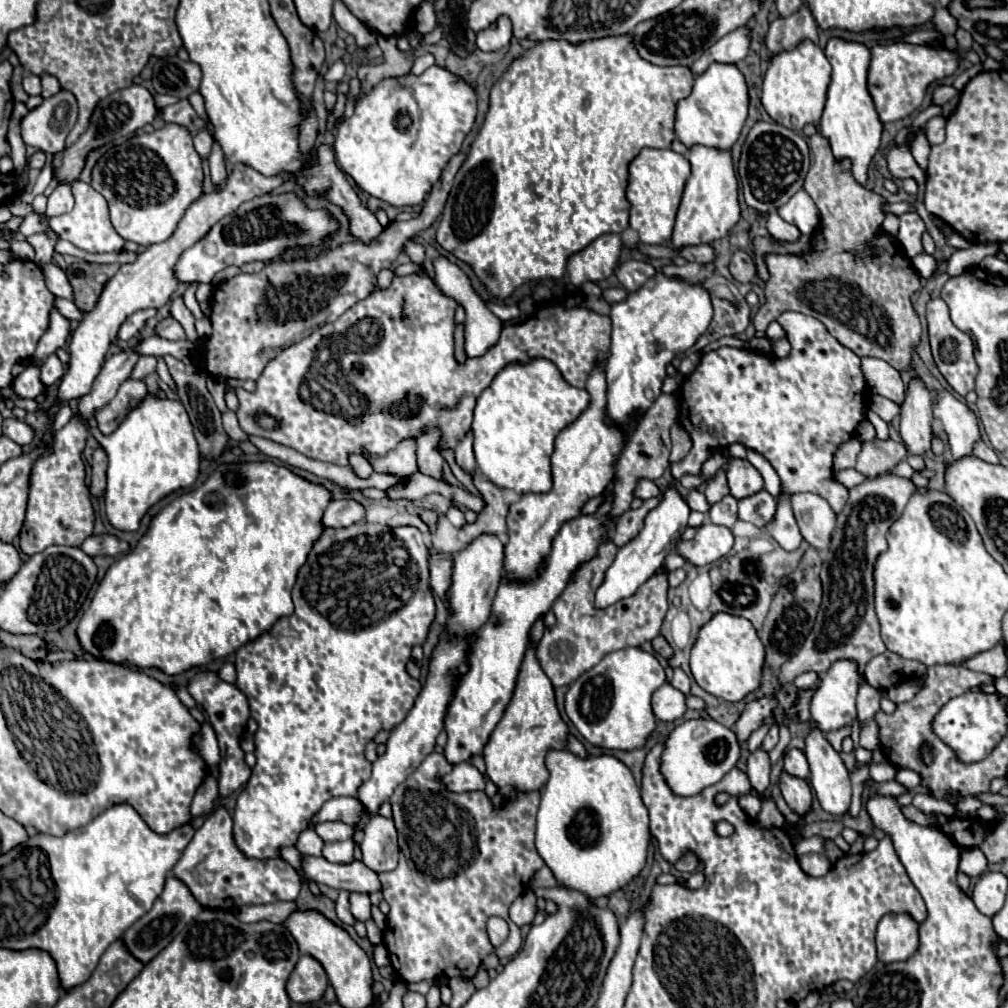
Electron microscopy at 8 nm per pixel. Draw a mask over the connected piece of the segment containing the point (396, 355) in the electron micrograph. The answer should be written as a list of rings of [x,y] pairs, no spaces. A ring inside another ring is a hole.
[[[427,275],[395,277],[387,291],[373,291],[367,299],[353,305],[353,309],[345,311],[335,323],[313,331],[309,337],[291,345],[289,349],[283,349],[273,361],[269,361],[263,375],[257,379],[257,389],[253,393],[237,389],[237,419],[241,429],[247,435],[257,435],[281,443],[311,459],[329,461],[335,465],[347,465],[347,455],[357,453],[363,445],[369,453],[383,455],[393,449],[401,439],[415,437],[433,425],[441,425],[441,447],[455,447],[471,429],[477,397],[491,385],[491,381],[503,367],[511,363],[529,363],[543,357],[555,363],[555,367],[561,371],[563,379],[569,385],[583,389],[591,371],[599,363],[607,361],[611,353],[609,317],[597,315],[581,307],[581,295],[569,295],[561,303],[541,305],[539,317],[531,317],[529,321],[519,325],[505,325],[501,341],[493,349],[489,349],[485,357],[467,359],[465,365],[459,365],[453,357],[455,307],[457,303],[451,297],[443,295]],[[407,401],[419,401],[419,409],[411,411],[409,415],[401,415],[399,405],[405,405]],[[263,415],[273,417],[277,421],[277,427],[263,429],[257,421]]]

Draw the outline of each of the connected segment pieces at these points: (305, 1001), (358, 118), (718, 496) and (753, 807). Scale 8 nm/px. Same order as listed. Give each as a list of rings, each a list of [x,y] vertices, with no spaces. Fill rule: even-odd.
[[[303,955],[287,981],[289,999],[301,1005],[315,1005],[323,999],[325,989],[327,989],[325,969],[321,967],[321,963],[313,961],[313,957]]]
[[[433,65],[419,77],[409,73],[401,79],[385,79],[373,91],[363,95],[355,105],[353,117],[345,119],[339,127],[335,137],[335,155],[339,165],[353,177],[361,191],[393,207],[415,207],[423,203],[449,159],[461,151],[463,139],[475,123],[475,115],[477,97],[471,85],[461,77]]]
[[[719,469],[705,485],[705,495],[709,499],[709,503],[717,503],[721,501],[725,495],[729,495],[729,485],[727,485],[727,473],[725,469]]]
[[[743,795],[743,797],[739,799],[739,805],[741,805],[741,809],[747,811],[747,815],[753,819],[753,817],[757,817],[757,813],[759,813],[759,809],[761,809],[761,799],[759,799],[757,795]]]

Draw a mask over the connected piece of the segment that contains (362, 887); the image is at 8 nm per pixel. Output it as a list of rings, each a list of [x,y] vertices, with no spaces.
[[[303,855],[301,873],[303,879],[307,881],[323,883],[335,889],[359,891],[359,893],[373,893],[381,889],[377,873],[365,867],[361,861],[353,861],[349,865],[337,865],[337,863],[329,863],[325,857]]]

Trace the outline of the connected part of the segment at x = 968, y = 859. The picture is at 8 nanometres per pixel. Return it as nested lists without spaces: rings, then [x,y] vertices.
[[[969,849],[967,855],[961,855],[959,861],[959,871],[965,873],[967,877],[979,877],[981,873],[987,871],[987,861],[985,855],[979,849]]]

